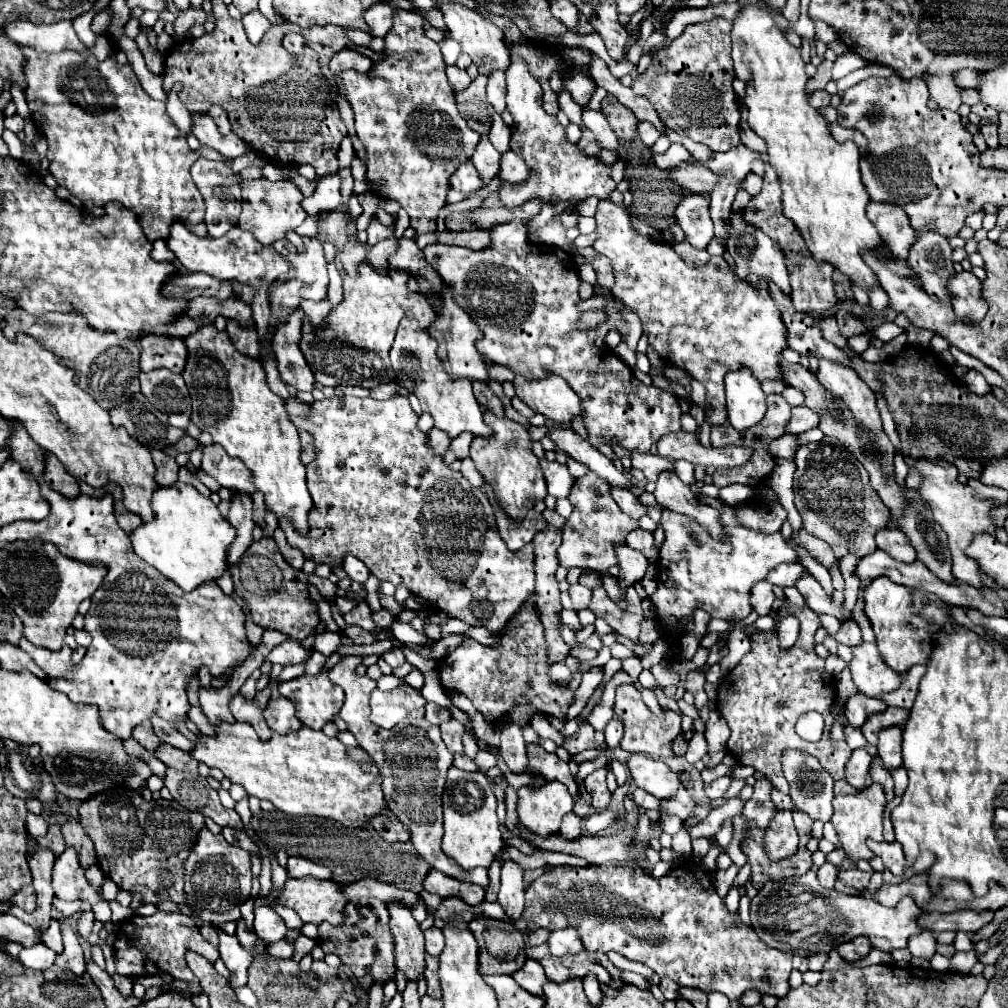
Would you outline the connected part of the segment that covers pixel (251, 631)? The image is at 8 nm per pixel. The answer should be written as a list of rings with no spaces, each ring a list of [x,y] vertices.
[[[247,615],[247,619],[245,619],[245,629],[247,629],[247,639],[251,641],[251,645],[257,645],[257,643],[261,641],[261,633],[263,633],[263,627],[255,625],[255,623],[251,621],[251,617]]]

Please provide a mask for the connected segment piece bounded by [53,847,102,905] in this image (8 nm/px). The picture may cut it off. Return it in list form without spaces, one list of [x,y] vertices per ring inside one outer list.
[[[65,847],[65,851],[55,859],[53,889],[55,889],[55,897],[61,901],[81,899],[91,905],[102,901],[91,887],[91,883],[87,881],[85,867],[79,865],[79,853],[75,853],[75,849],[71,847]]]

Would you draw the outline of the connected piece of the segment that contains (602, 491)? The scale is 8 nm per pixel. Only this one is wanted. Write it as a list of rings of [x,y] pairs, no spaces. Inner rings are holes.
[[[587,471],[579,477],[569,493],[569,501],[573,503],[573,513],[563,527],[563,543],[557,549],[559,565],[565,569],[581,567],[585,571],[605,573],[609,567],[617,563],[613,543],[623,543],[627,533],[639,527],[639,521],[631,521],[627,513],[619,509],[619,505],[609,495],[609,485],[599,475]]]

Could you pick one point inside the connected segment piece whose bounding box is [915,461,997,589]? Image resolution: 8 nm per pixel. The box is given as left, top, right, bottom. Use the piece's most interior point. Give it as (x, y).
(957, 509)

